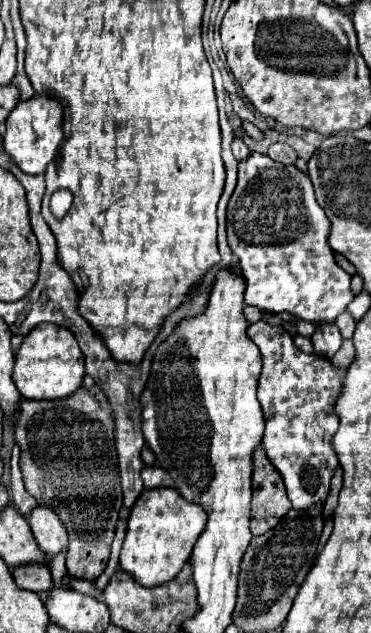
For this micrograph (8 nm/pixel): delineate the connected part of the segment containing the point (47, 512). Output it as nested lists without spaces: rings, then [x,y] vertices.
[[[33,508],[27,522],[39,548],[43,548],[47,554],[55,556],[59,550],[67,548],[67,530],[57,518],[57,514],[51,512],[51,508]]]

